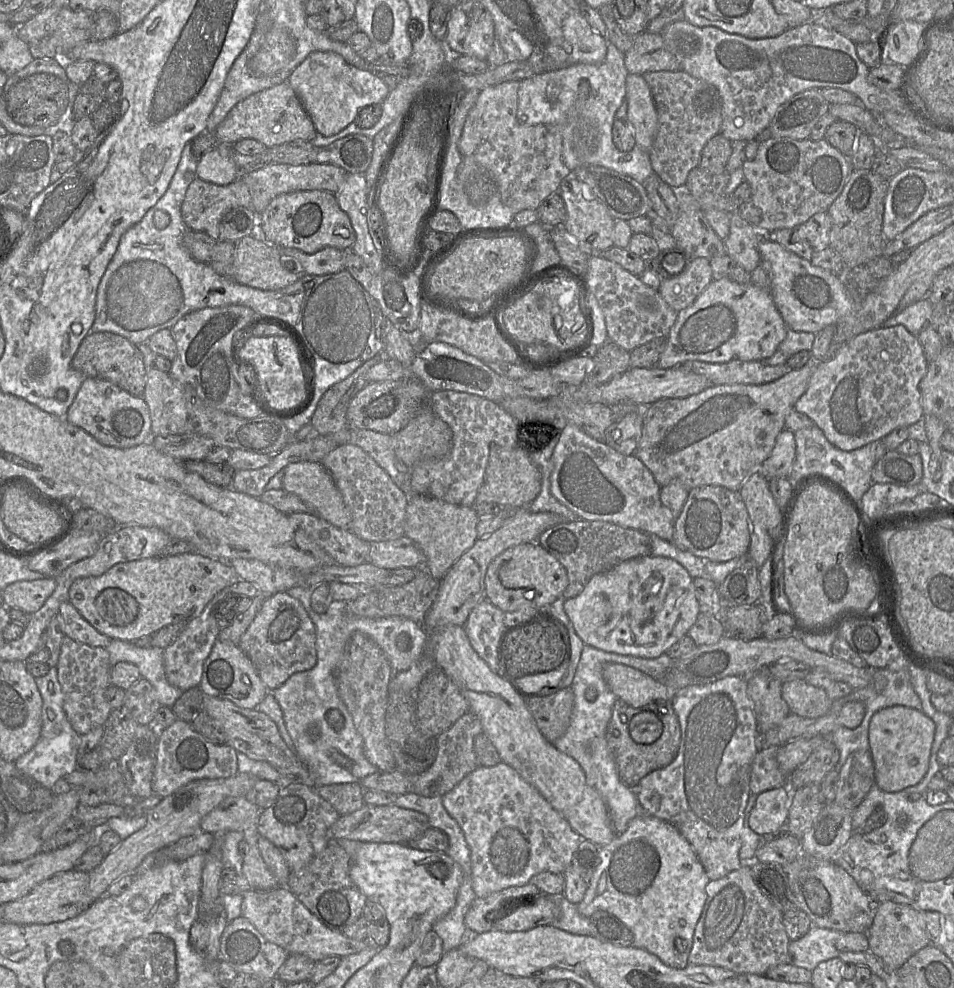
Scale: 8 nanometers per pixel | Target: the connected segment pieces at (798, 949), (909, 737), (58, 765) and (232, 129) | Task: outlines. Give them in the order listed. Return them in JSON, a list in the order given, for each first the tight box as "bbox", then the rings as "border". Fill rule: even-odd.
[{"bbox":[790,926,844,972],"border":[[[813,926],[802,938],[790,940],[790,963],[812,972],[819,963],[839,957],[835,944],[844,934],[839,930]]]},{"bbox":[869,706,935,792],"border":[[[891,706],[877,711],[869,724],[869,751],[875,768],[875,784],[885,792],[899,792],[922,781],[929,769],[935,723],[922,711]]]},{"bbox":[15,667,80,789],"border":[[[50,667],[48,673],[35,677],[35,683],[42,698],[42,729],[35,746],[20,756],[15,765],[18,770],[32,778],[47,789],[64,776],[75,771],[77,767],[77,751],[80,743],[78,735],[69,723],[63,709],[63,693],[57,678],[57,669]]]},{"bbox":[214,81,316,148],"border":[[[288,81],[252,94],[236,104],[214,132],[221,145],[233,145],[239,140],[251,138],[266,148],[293,140],[310,141],[316,134],[312,120]]]}]

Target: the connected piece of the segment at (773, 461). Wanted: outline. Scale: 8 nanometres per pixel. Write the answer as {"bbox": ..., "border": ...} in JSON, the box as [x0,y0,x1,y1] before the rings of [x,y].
{"bbox":[761,428,796,479],"border":[[[785,428],[777,436],[775,445],[761,470],[768,479],[789,476],[796,457],[794,433]]]}

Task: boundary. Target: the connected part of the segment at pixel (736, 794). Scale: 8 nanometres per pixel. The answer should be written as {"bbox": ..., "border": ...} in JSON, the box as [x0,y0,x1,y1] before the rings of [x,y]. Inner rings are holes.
{"bbox":[635,676,761,880],"border":[[[727,676],[712,683],[684,687],[672,692],[671,703],[681,729],[678,755],[667,767],[645,776],[635,793],[643,812],[676,827],[692,846],[707,877],[718,880],[743,864],[739,851],[745,809],[751,794],[751,766],[761,749],[753,702],[747,693],[747,677]]]}

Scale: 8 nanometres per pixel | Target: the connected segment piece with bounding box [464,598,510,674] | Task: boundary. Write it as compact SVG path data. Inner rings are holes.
M484 598L472 609L464 625L473 649L498 674L500 642L510 628L505 626L504 616L504 611Z

